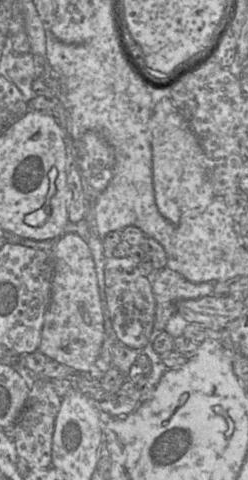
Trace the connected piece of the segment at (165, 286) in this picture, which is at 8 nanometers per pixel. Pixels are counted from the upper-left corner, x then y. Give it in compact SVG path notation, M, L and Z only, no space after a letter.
M167 266L153 272L151 285L156 302L152 333L158 333L158 335L164 331L169 319L177 313L178 301L210 296L214 289L214 283L190 282Z

